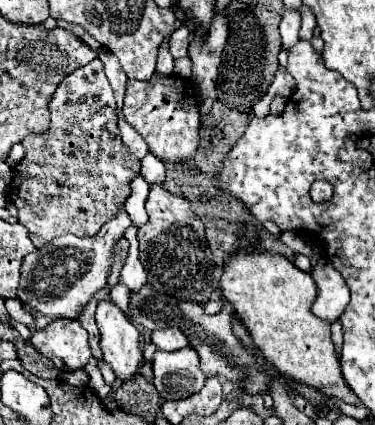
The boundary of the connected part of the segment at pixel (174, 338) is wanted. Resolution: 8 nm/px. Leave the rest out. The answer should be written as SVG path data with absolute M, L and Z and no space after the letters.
M172 326L172 328L164 328L164 330L154 330L152 342L164 352L174 352L174 350L188 346L188 336L182 330L176 330Z

